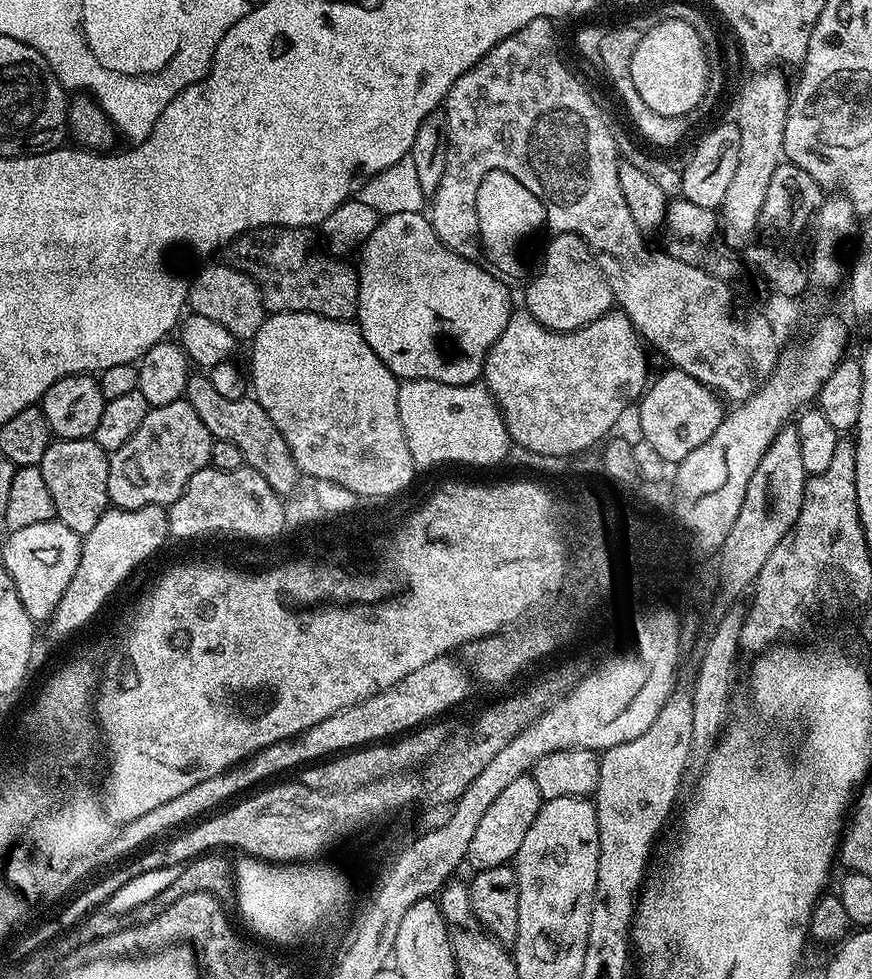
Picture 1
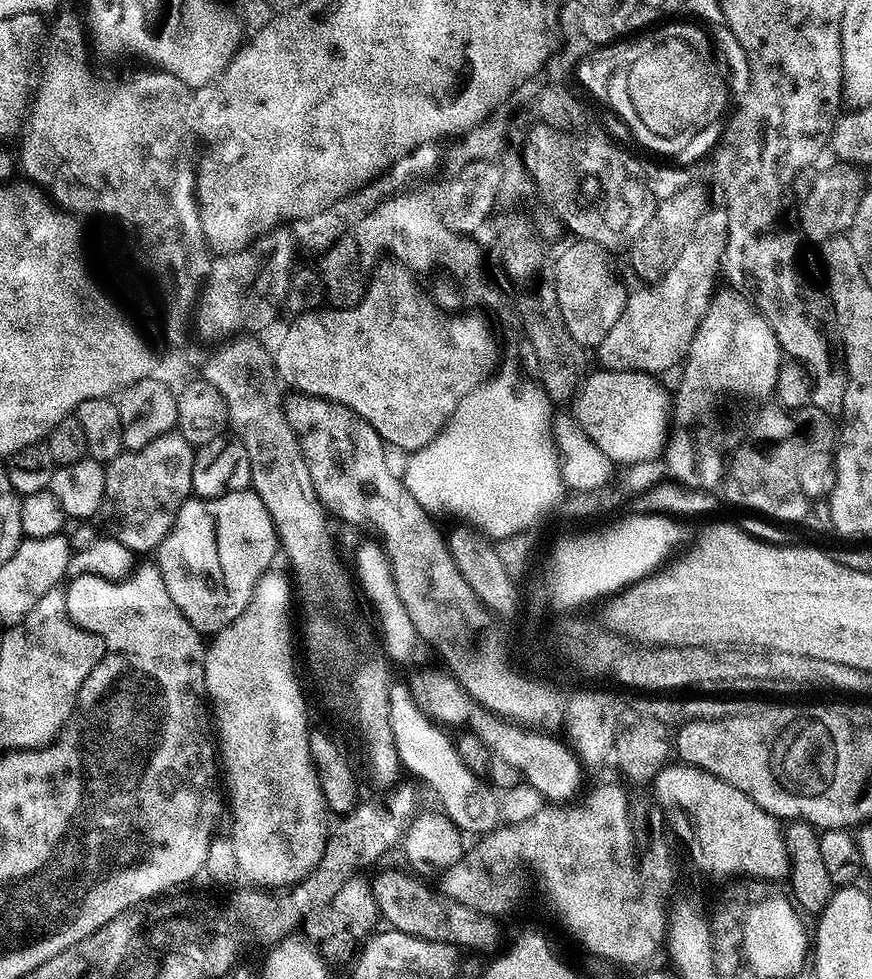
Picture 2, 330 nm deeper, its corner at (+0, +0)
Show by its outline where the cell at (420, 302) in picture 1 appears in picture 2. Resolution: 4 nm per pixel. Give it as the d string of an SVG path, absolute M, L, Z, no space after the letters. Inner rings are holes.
M396 258L384 259L381 259L375 265L377 268L373 272L371 269L370 279L367 281L364 296L360 299L359 304L355 306L336 306L332 307L333 309L324 306L315 312L303 312L301 316L291 317L290 322L292 322L292 325L285 330L284 337L281 338L276 352L274 348L274 372L279 379L281 376L292 387L289 389L296 392L305 392L307 396L320 396L322 399L334 404L341 404L342 407L359 417L363 423L374 426L374 430L380 435L385 445L392 447L393 444L396 448L405 448L405 453L410 454L428 444L436 436L441 425L448 420L449 413L455 410L458 402L467 392L474 391L478 385L484 383L489 376L497 371L498 336L491 323L488 325L482 317L475 316L472 312L461 311L459 314L449 314L432 299L431 295L426 291L425 285L423 288L416 281L419 280L417 273L413 272L407 264Z

